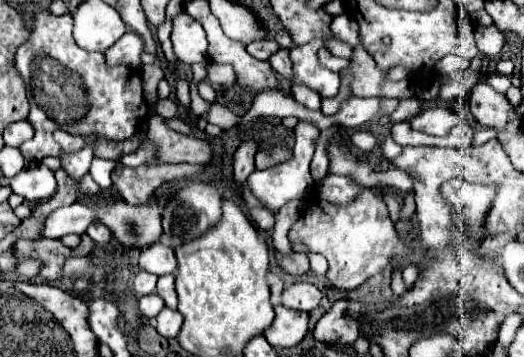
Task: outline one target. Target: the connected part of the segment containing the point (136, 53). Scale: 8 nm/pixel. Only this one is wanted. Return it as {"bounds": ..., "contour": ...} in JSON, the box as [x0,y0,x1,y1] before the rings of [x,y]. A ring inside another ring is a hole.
{"bounds":[105,31,143,69],"contour":[[[129,31],[123,35],[123,39],[119,39],[119,43],[115,43],[115,47],[109,47],[105,51],[105,63],[109,67],[113,65],[125,65],[131,69],[141,67],[141,53],[143,53],[143,39]]]}

